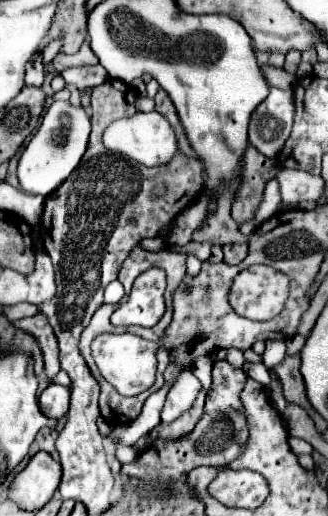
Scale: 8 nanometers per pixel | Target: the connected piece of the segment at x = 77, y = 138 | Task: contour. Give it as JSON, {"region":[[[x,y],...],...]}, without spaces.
{"region":[[[53,102],[47,108],[37,134],[31,138],[31,142],[25,146],[19,158],[17,176],[25,192],[47,196],[65,182],[67,174],[75,170],[81,156],[85,154],[91,132],[91,126],[87,124],[85,118],[87,118],[85,112],[81,108],[73,108],[69,102]]]}

